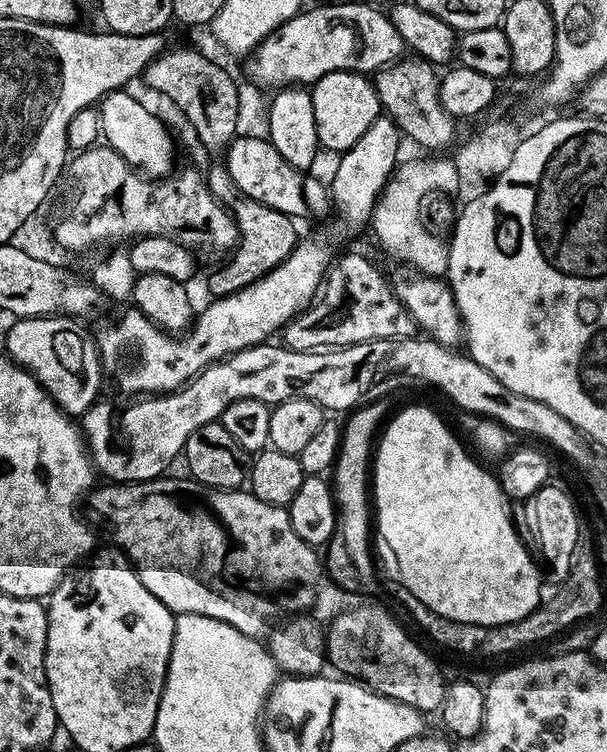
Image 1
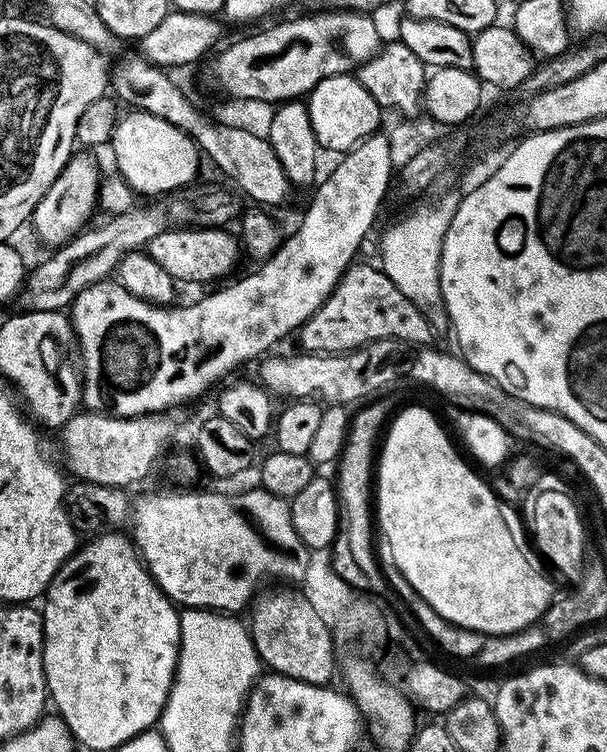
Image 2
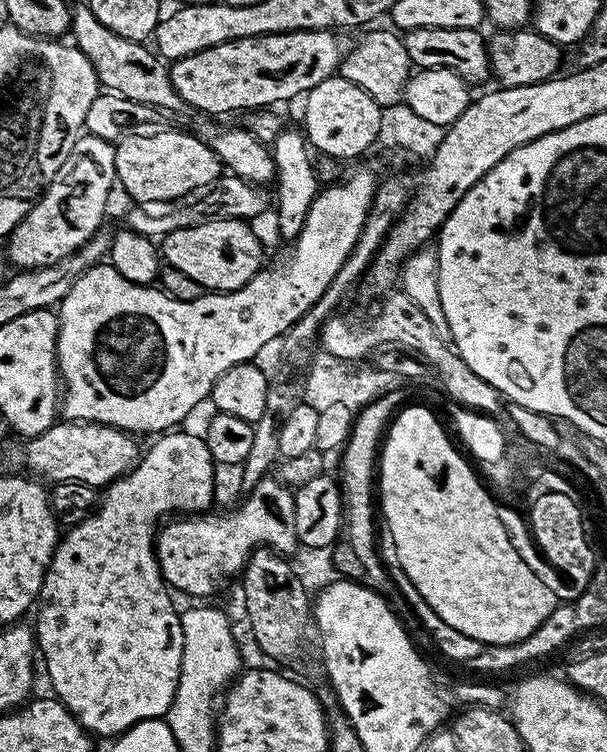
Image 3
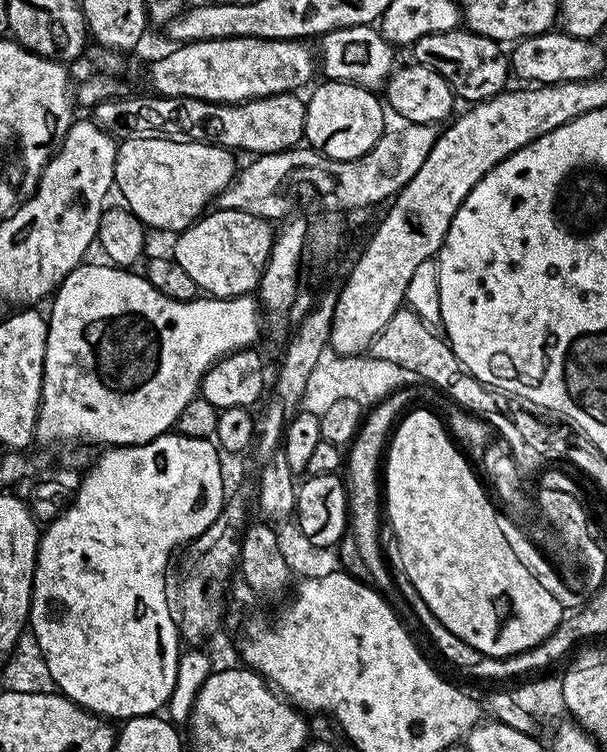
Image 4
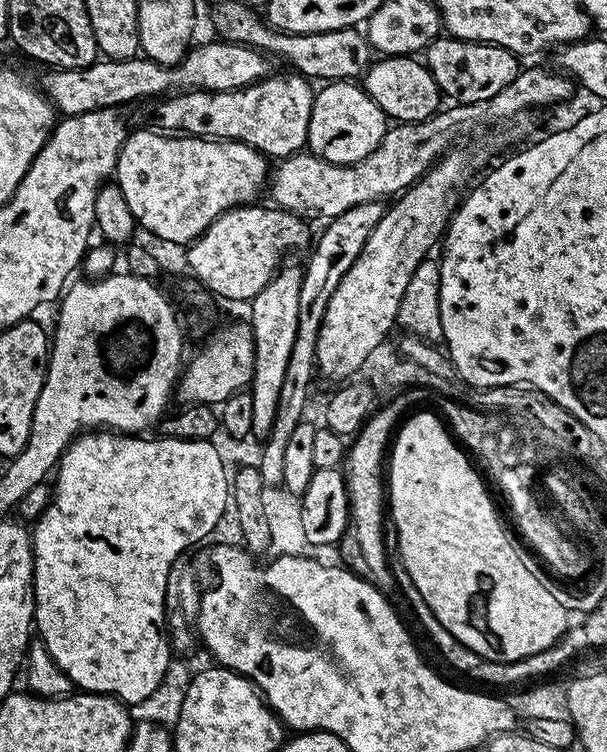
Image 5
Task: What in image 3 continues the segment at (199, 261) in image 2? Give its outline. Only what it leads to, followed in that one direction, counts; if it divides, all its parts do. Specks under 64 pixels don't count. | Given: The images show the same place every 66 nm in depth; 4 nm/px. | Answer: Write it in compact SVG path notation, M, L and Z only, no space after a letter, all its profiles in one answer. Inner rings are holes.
M219 220L202 222L182 230L174 230L162 237L162 260L188 280L201 284L208 292L233 292L250 278L254 278L262 267L260 240L251 223L242 220Z

